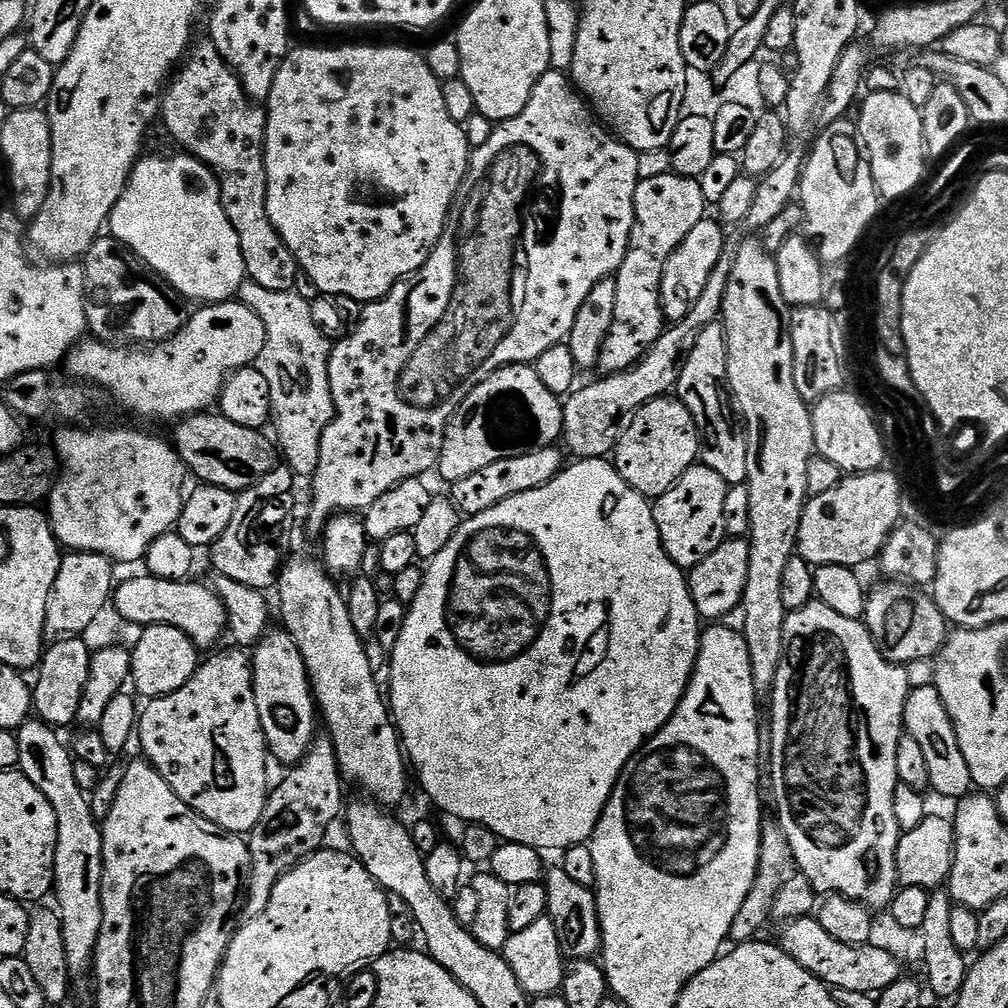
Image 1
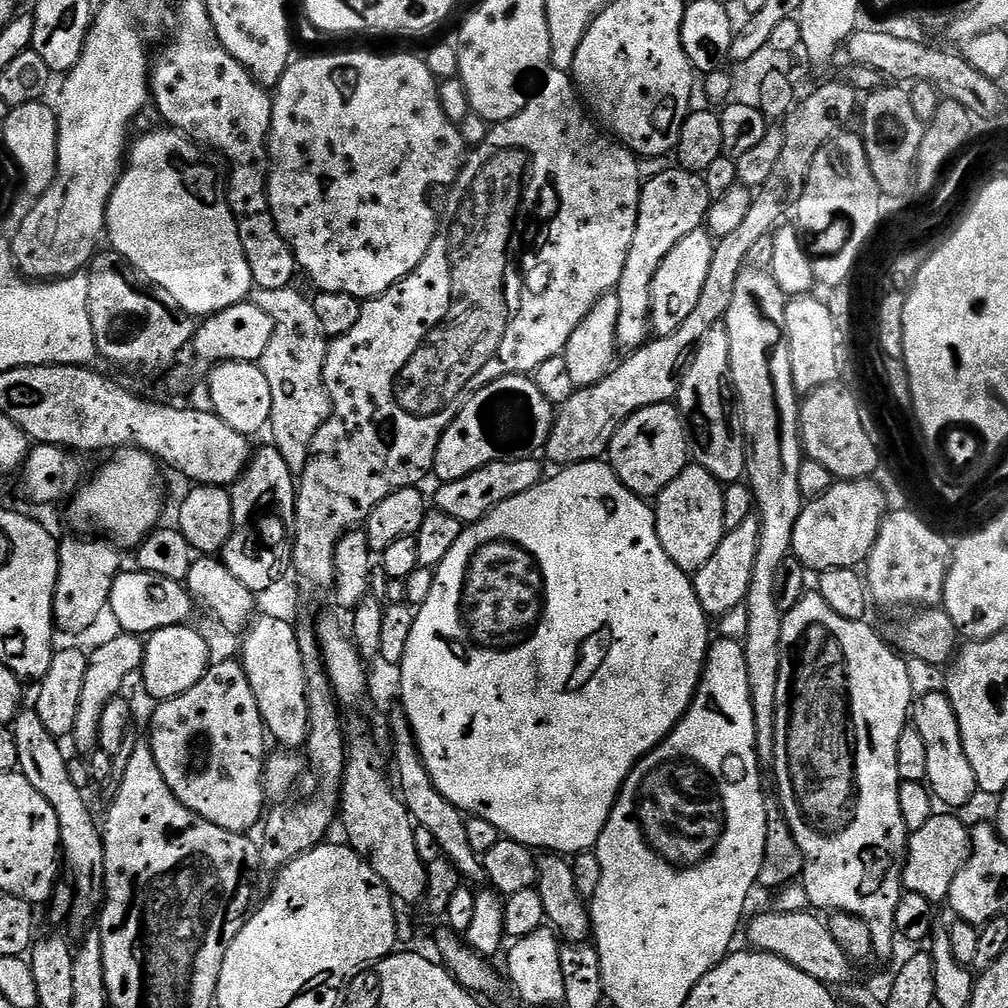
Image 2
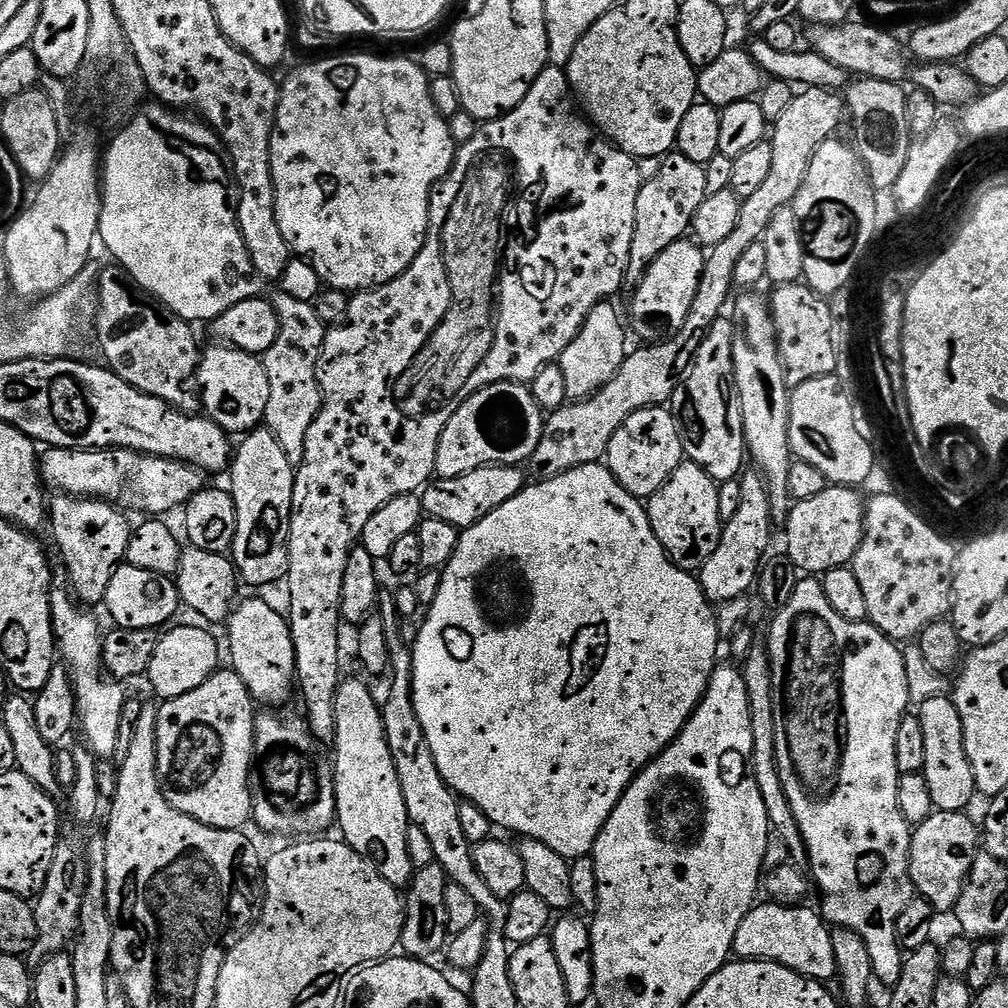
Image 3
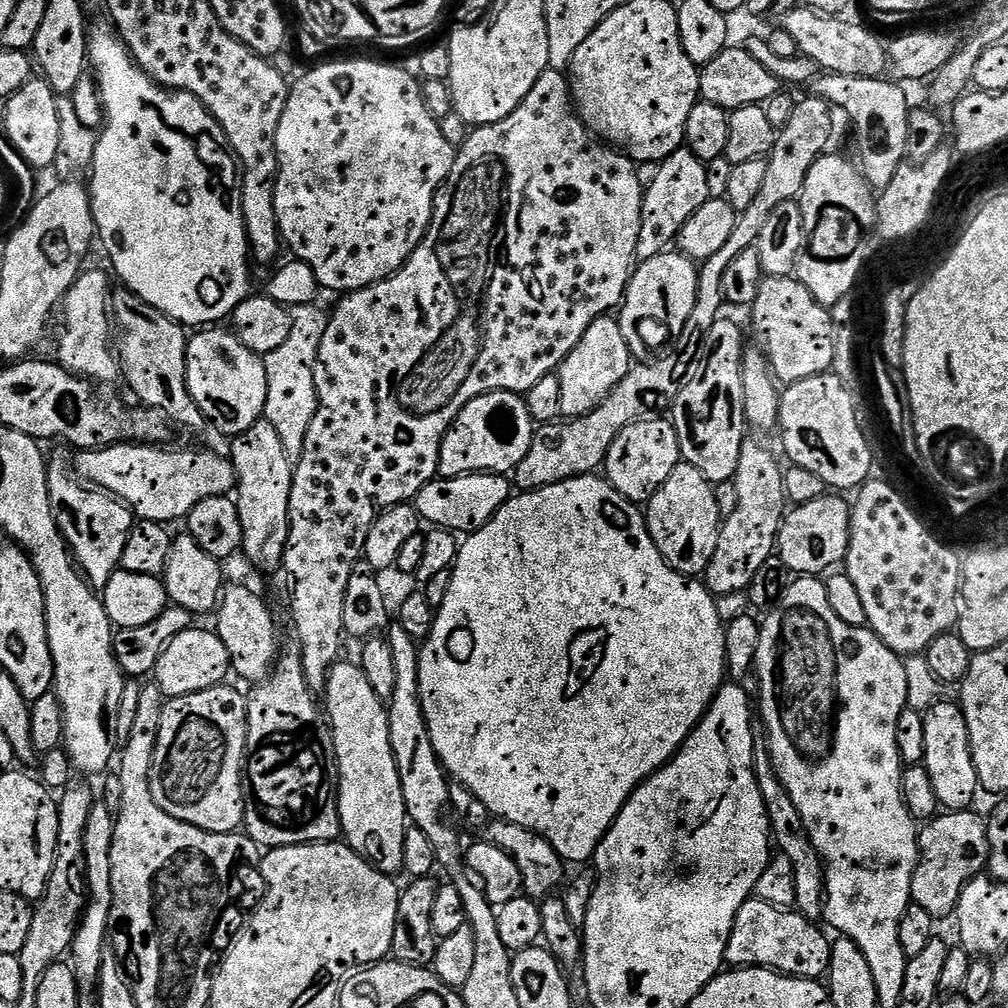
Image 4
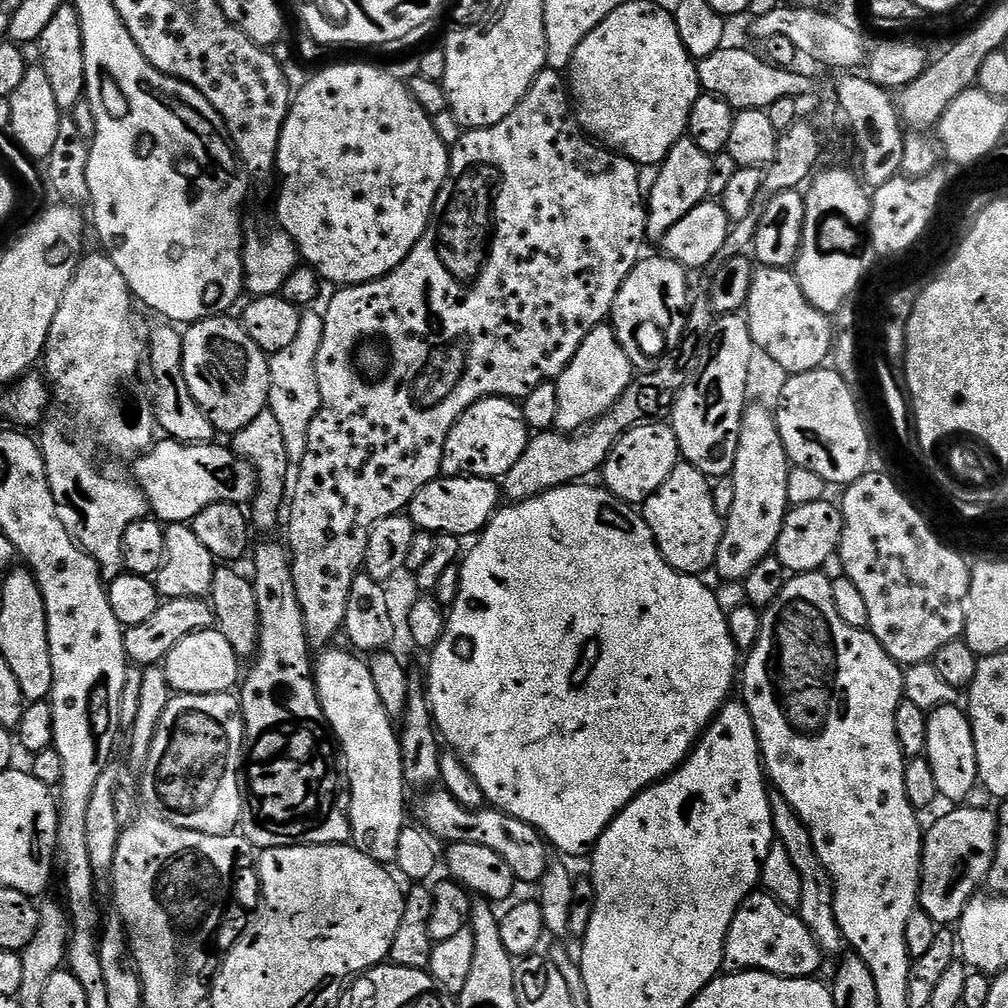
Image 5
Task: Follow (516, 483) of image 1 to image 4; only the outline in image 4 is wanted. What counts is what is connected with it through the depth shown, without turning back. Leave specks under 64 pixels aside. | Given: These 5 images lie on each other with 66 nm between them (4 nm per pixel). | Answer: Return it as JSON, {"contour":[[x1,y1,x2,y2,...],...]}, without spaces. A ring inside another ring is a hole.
{"contour":[[474,472,466,476,446,476,431,480,417,494,414,507,420,513,421,521,432,528,447,528,457,534,476,532,503,504,514,495,514,484,507,475,490,472]]}

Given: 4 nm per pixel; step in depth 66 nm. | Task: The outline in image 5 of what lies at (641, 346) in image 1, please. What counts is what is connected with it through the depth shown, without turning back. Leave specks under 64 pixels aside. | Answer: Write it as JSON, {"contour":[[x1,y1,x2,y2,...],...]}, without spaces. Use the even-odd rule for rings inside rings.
{"contour":[[682,139,677,142,670,154,659,164,660,173,658,182,654,182,654,190,647,193,646,207,648,210,648,234,649,241,663,241,664,235,677,225,694,206,704,203,709,199,710,174,712,173,712,157,706,154,706,150,698,150,690,139]]}

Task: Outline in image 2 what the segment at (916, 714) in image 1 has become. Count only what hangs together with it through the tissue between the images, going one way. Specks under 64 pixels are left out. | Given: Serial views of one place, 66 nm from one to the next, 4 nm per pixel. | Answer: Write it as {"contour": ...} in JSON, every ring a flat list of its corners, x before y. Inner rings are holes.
{"contour":[[947,691,928,692,925,696,917,695,915,697,912,710,910,713,910,724,922,734,923,742,926,746,926,774,927,785,935,799,945,804,945,809,960,810,972,800,972,795,977,795,978,789,976,779,974,778,974,769,970,767,970,758,966,758,966,750,962,746,962,734,958,726,958,718,954,714,954,706,950,702]]}

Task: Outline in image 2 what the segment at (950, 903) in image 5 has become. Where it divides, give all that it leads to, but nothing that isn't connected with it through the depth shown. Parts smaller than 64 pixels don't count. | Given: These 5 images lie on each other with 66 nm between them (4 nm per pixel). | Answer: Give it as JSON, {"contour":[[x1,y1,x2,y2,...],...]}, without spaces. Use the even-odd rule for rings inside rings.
{"contour":[[933,814,930,822,926,822,926,826,922,826,922,830,911,833,908,837,908,850,904,857,904,878,902,881,903,887,907,891,914,894,922,894,922,898,933,902,947,901,950,894,950,882,954,882,954,878,958,874,958,870,962,870,962,866,968,861,972,854,972,836,969,825,964,825,959,820,959,815,944,814,948,816,940,816]]}

